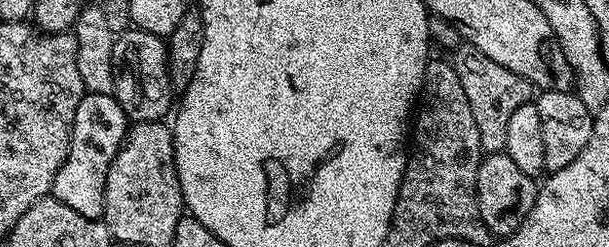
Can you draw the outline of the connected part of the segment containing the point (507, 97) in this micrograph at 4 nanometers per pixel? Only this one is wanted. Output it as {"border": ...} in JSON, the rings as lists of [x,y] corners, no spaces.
{"border":[[[465,43],[453,50],[452,64],[460,79],[460,87],[464,87],[464,95],[468,95],[468,107],[472,107],[472,119],[476,119],[476,131],[480,131],[483,154],[503,152],[508,143],[508,123],[512,114],[516,107],[531,104],[535,86],[528,79],[516,75],[516,71],[508,71],[508,67],[492,63],[484,51]]]}

